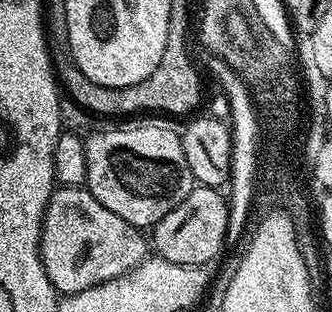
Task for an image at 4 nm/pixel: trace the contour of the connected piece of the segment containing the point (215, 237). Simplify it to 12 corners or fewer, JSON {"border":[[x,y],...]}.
{"border":[[196,185],[152,228],[164,261],[205,268],[227,246],[219,188]]}

